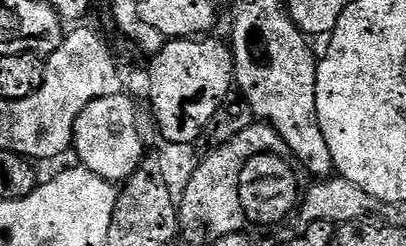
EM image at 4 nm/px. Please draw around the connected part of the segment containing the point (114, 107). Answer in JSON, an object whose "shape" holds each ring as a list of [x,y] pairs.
{"shape":[[[122,92],[115,96],[103,96],[103,100],[91,100],[87,108],[75,120],[72,153],[82,167],[95,176],[114,184],[124,183],[137,170],[141,159],[146,157],[145,138],[141,135],[141,114],[137,106]]]}

